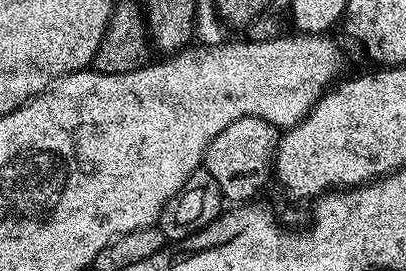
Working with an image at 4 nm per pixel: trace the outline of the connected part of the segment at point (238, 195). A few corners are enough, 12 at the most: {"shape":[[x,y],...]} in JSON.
{"shape":[[233,120],[202,165],[224,199],[247,204],[273,170],[277,130]]}

